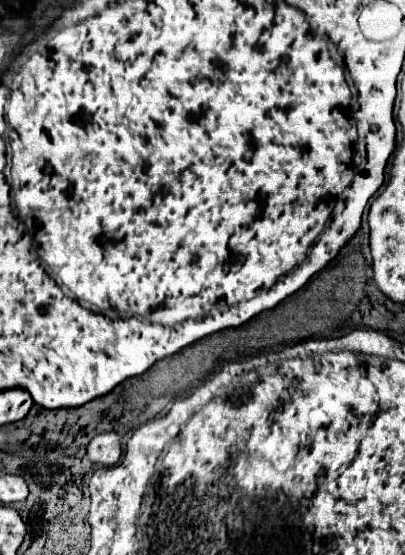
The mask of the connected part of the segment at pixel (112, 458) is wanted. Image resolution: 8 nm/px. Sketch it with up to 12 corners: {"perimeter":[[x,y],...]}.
{"perimeter":[[117,433],[89,441],[87,457],[99,465],[115,465],[121,457]]}

